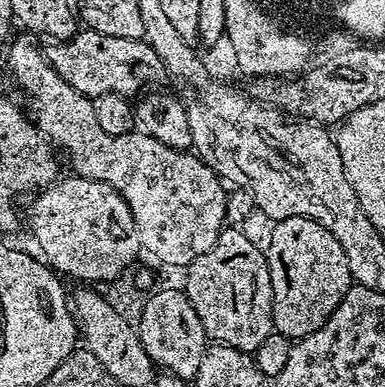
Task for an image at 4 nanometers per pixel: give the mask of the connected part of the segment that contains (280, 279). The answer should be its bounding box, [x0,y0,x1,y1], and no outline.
[265,217,352,341]

